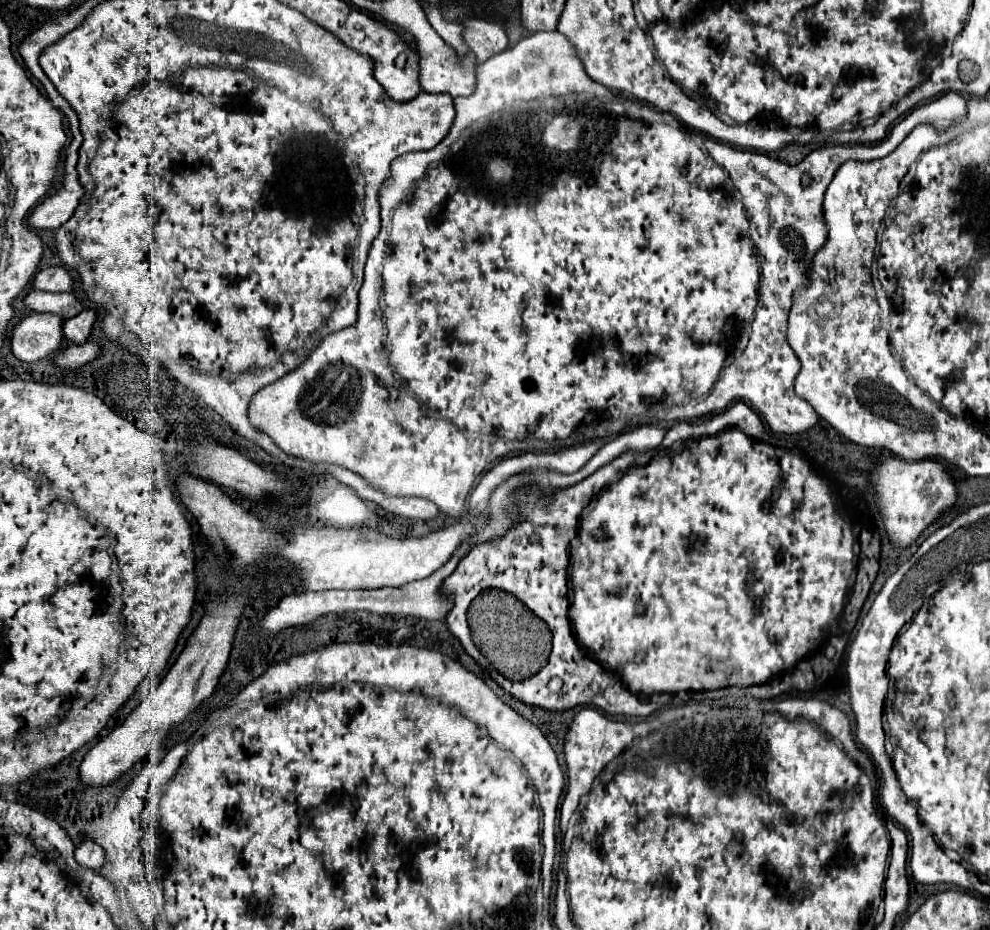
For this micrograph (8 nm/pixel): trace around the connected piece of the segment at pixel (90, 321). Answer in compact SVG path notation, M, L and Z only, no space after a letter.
M85 309L81 311L77 317L71 317L63 323L63 333L65 339L73 341L73 343L85 343L89 339L89 333L95 325L97 319L97 311L95 309Z

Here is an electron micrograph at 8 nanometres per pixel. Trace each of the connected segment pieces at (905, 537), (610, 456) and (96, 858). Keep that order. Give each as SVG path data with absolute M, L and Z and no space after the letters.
M887 459L871 473L871 485L877 495L877 505L885 521L885 529L891 541L899 547L909 547L921 531L933 523L947 507L955 503L955 483L937 461L907 463L899 459Z
M639 425L637 429L633 429L629 433L621 433L617 439L605 443L601 447L601 451L597 451L593 455L593 459L589 459L589 463L583 469L579 469L577 473L571 473L571 475L559 473L559 487L563 489L563 487L569 487L569 485L575 485L575 483L583 481L585 477L595 473L599 467L611 463L615 457L619 457L627 449L643 451L643 449L659 447L665 433L667 433L667 429L661 427L661 425Z
M83 839L75 849L75 859L79 865L97 871L105 863L105 851L93 839Z

